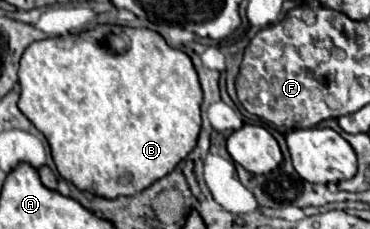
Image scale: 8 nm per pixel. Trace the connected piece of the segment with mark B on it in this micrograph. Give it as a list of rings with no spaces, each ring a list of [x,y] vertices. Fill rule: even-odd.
[[[139,30],[137,34],[133,34],[131,46],[125,54],[111,54],[107,52],[97,40],[89,40],[93,38],[89,32],[81,32],[77,36],[57,36],[57,38],[45,38],[39,42],[33,42],[25,54],[21,56],[21,66],[19,66],[19,86],[21,86],[21,98],[19,98],[19,110],[33,122],[33,126],[47,138],[49,146],[51,146],[51,156],[55,160],[55,166],[59,170],[59,174],[73,182],[79,190],[101,196],[101,198],[117,198],[117,196],[133,196],[141,190],[145,190],[147,186],[151,186],[155,180],[163,178],[165,174],[169,174],[197,144],[197,136],[201,130],[201,114],[199,114],[199,106],[201,106],[201,86],[199,86],[199,78],[197,72],[193,70],[193,62],[189,60],[189,56],[181,50],[175,50],[171,46],[167,46],[167,42],[163,40],[161,34],[153,32],[153,30]]]

